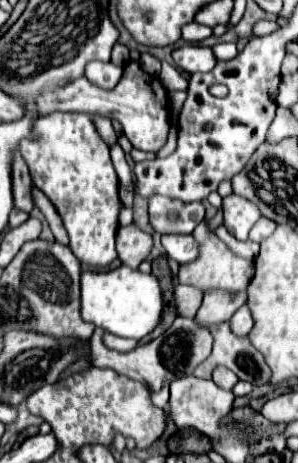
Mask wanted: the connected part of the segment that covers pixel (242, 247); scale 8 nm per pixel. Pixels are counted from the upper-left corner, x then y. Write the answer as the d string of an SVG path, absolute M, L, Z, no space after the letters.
M223 224L215 228L215 234L217 234L235 254L239 254L239 256L243 256L243 258L253 260L253 258L257 256L257 252L259 252L259 244L255 244L255 242L251 242L251 240L245 240L245 242L235 240L235 238L227 232L227 228L225 228Z

